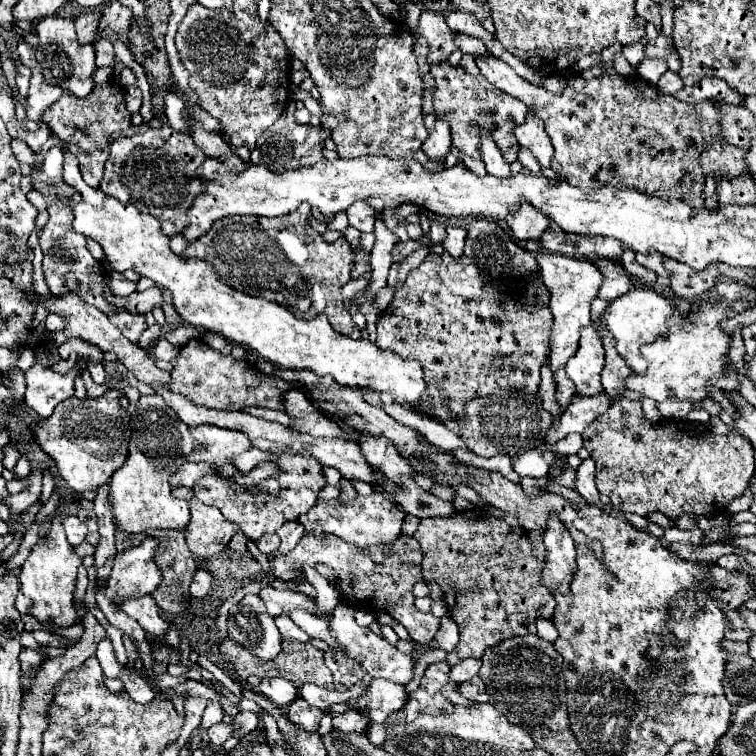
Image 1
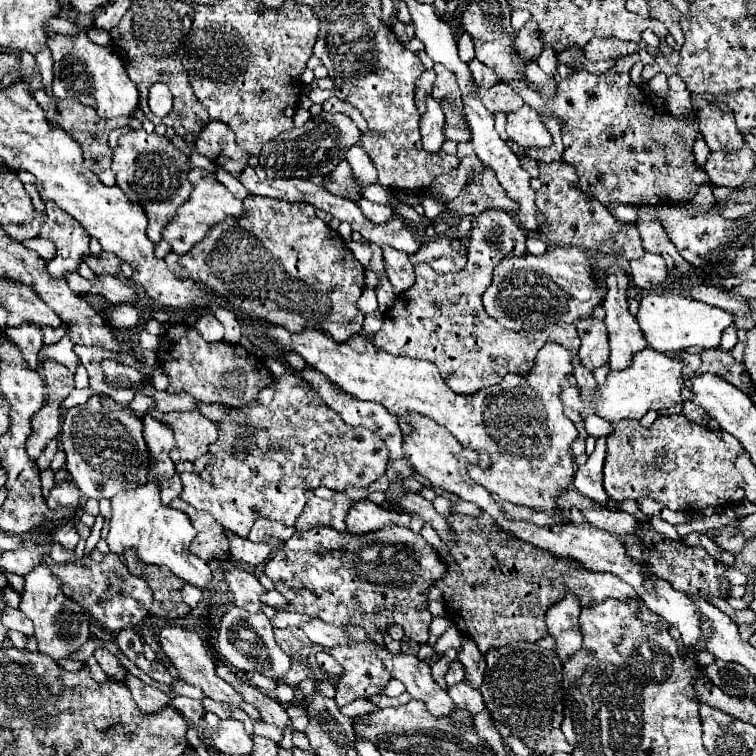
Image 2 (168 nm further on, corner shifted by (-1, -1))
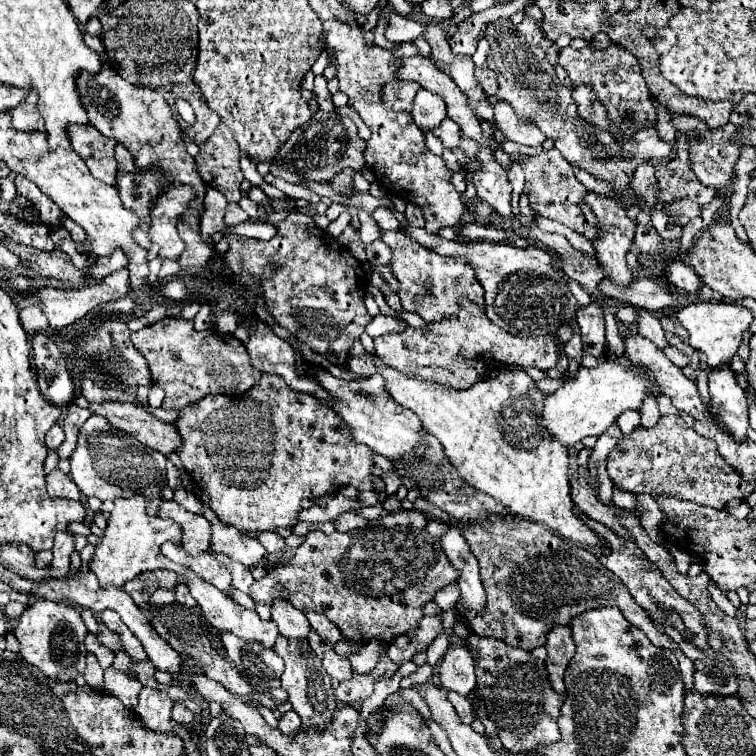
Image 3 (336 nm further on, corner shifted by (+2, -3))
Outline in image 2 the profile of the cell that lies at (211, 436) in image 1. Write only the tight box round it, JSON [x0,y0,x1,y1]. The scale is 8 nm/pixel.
[149,407,219,461]

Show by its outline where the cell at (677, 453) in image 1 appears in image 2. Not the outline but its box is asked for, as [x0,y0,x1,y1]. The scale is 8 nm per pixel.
[603,415,743,513]

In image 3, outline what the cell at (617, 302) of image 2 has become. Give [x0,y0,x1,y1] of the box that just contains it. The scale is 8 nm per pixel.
[584,191,636,285]

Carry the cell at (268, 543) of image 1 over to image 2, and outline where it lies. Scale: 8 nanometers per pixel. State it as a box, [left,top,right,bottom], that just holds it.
[249,517,295,549]

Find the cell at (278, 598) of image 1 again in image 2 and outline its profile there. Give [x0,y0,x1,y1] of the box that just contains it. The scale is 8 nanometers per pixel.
[221,561,267,613]

